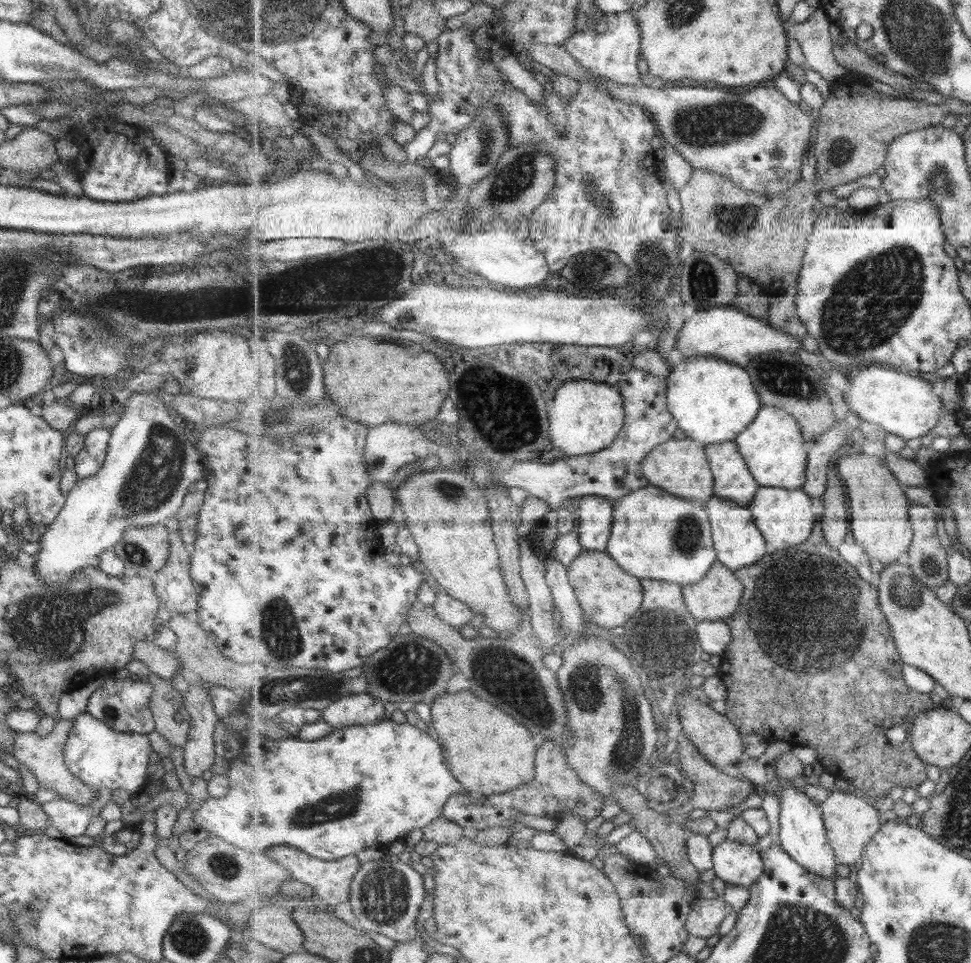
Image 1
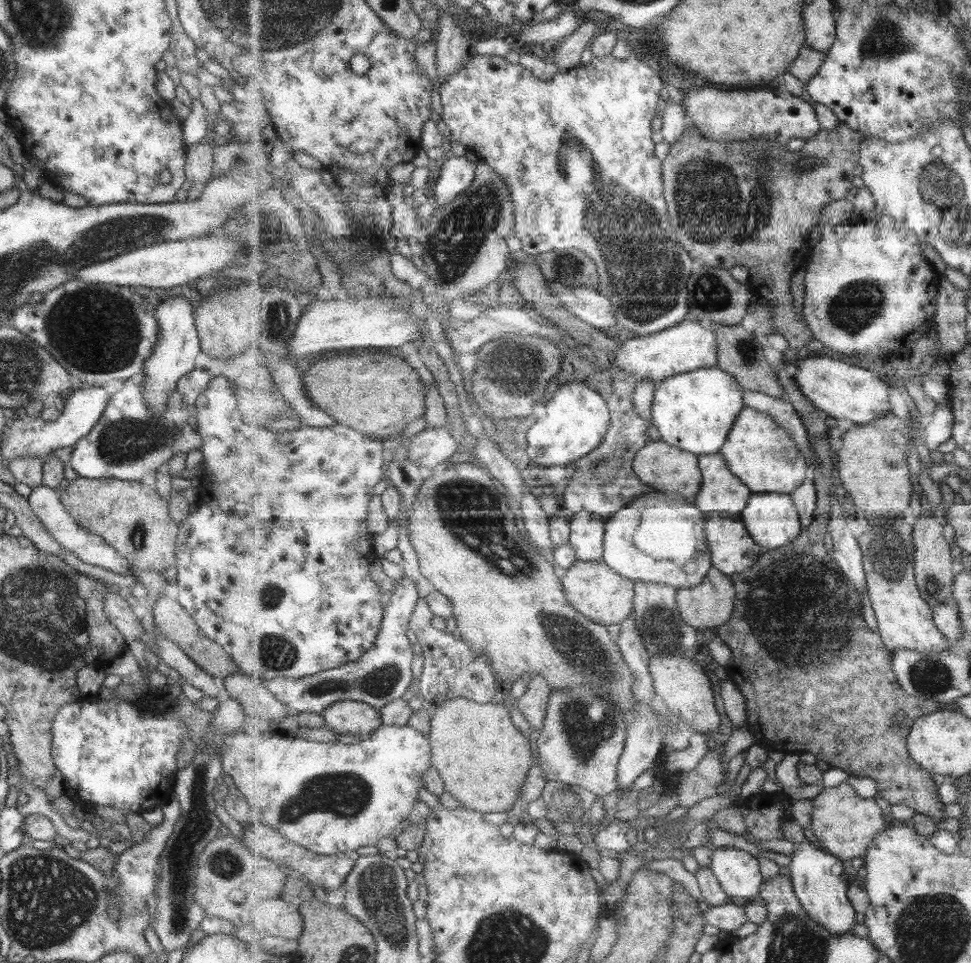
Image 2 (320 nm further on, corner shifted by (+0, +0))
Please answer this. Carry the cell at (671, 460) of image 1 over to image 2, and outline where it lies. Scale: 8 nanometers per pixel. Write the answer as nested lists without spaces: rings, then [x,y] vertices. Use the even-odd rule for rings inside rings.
[[[662,440],[649,442],[634,460],[634,471],[637,477],[653,490],[663,491],[684,498],[697,497],[704,483],[703,472],[700,469],[700,456],[677,448]]]

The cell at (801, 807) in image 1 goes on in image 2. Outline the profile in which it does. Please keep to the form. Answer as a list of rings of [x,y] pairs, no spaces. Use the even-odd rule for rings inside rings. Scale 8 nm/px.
[[[811,838],[796,845],[790,855],[790,877],[792,878],[797,897],[804,906],[807,915],[819,925],[823,925],[833,935],[847,935],[855,926],[856,909],[848,898],[847,872],[843,860],[829,852],[823,845],[812,843]]]

